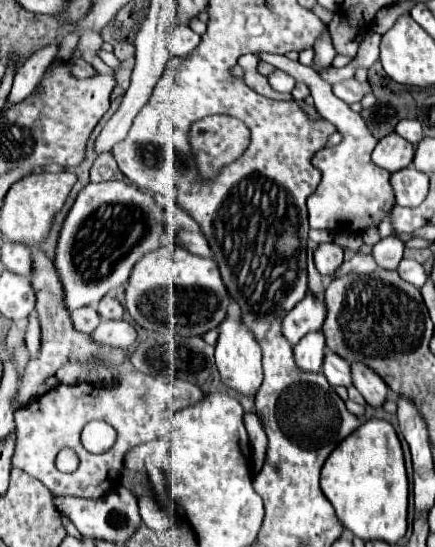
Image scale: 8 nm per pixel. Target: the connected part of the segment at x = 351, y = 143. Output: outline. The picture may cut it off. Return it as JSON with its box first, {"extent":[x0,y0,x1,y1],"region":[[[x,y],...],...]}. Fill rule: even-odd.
{"extent":[292,64,396,232],"region":[[[296,64],[292,68],[292,76],[296,82],[304,82],[314,98],[314,106],[318,108],[318,112],[322,114],[322,118],[326,118],[328,122],[332,122],[336,126],[336,130],[342,134],[342,142],[338,146],[328,146],[322,148],[320,152],[316,152],[316,156],[312,156],[312,166],[316,166],[322,174],[322,180],[316,188],[316,192],[308,198],[308,214],[310,214],[310,228],[324,228],[324,230],[354,230],[354,232],[364,232],[370,228],[378,228],[378,224],[382,222],[382,218],[386,216],[386,212],[390,212],[396,204],[394,200],[394,192],[390,186],[390,172],[384,168],[378,168],[372,160],[370,154],[376,146],[376,138],[372,136],[372,132],[368,130],[364,118],[356,112],[350,110],[348,104],[344,104],[342,100],[336,100],[332,86],[312,68]]]}

